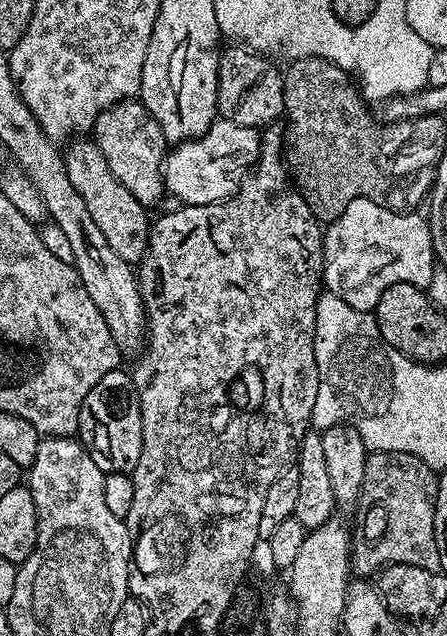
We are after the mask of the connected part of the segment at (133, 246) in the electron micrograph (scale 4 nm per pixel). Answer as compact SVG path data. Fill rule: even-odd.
M92 139L70 140L64 146L63 156L67 167L67 179L71 179L71 187L75 187L75 191L79 191L79 195L83 195L83 203L87 206L91 219L95 219L95 224L98 225L99 232L103 234L103 239L107 239L107 247L111 247L111 251L115 251L115 255L119 255L119 259L130 263L140 262L142 255L147 251L151 224L151 217L145 214L148 213L146 206L141 205L139 199L135 199L135 195L131 195L131 191L127 191L127 187L123 187L123 183L119 183L119 179L115 179L115 171L111 171L111 167L107 167L107 159L103 155L103 151L99 151L96 141Z

